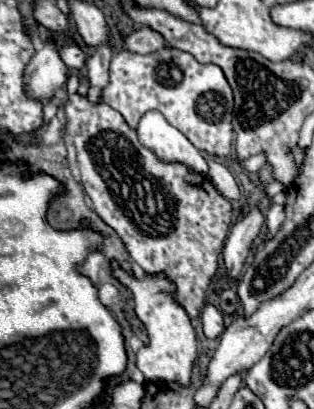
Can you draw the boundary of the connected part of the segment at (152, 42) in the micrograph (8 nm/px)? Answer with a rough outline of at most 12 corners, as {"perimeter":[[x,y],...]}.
{"perimeter":[[143,26],[123,40],[123,48],[149,54],[165,46],[159,32]]}

